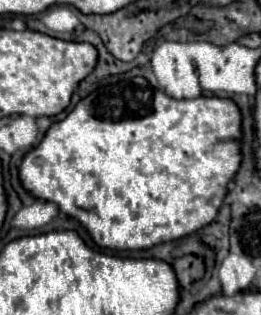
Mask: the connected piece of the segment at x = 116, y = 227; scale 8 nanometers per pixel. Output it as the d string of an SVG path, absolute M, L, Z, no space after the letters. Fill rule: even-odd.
M133 77L133 79L121 81L117 85L107 85L107 87L101 87L99 91L93 91L91 95L81 99L63 121L53 123L49 127L47 135L43 137L43 141L37 145L37 149L31 149L25 155L25 159L19 167L19 175L21 175L23 187L31 195L35 195L37 199L57 203L63 213L77 219L89 231L89 235L93 237L93 241L99 247L113 249L113 251L139 251L139 249L149 249L153 245L191 235L191 233L199 231L201 227L209 225L217 217L217 211L227 195L227 185L229 185L229 181L233 181L233 175L239 171L241 161L243 161L241 137L243 137L241 111L235 101L219 97L195 97L195 99L179 101L179 99L173 99L173 97L165 95L163 91L151 87L145 77Z

